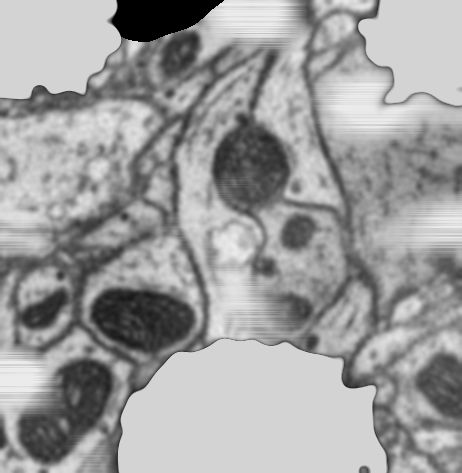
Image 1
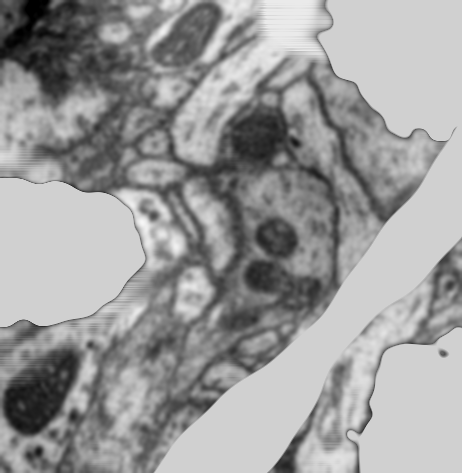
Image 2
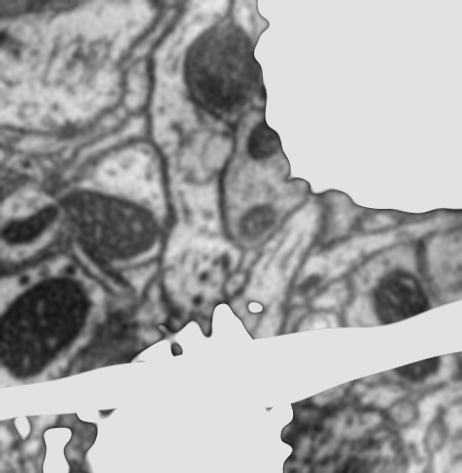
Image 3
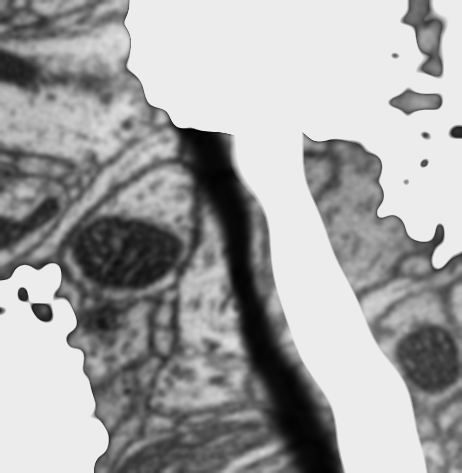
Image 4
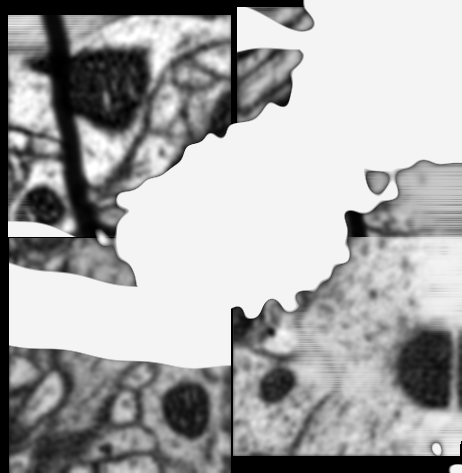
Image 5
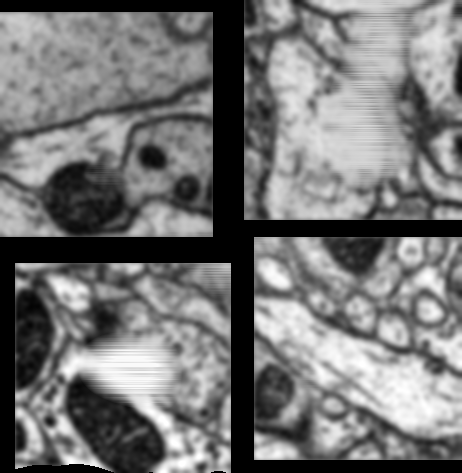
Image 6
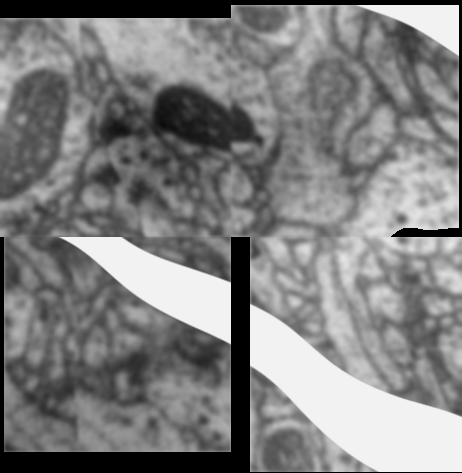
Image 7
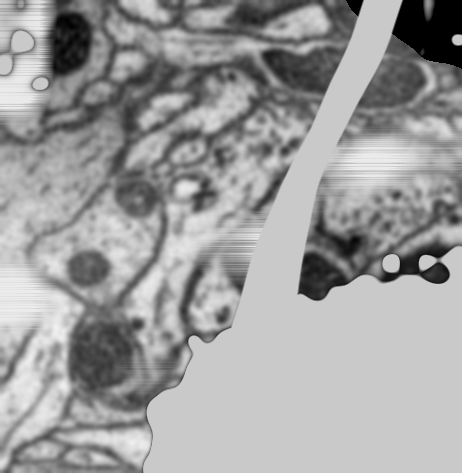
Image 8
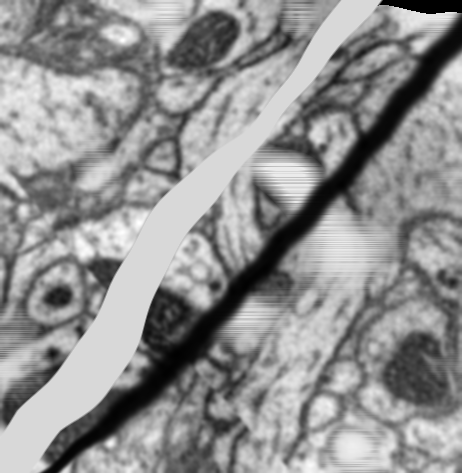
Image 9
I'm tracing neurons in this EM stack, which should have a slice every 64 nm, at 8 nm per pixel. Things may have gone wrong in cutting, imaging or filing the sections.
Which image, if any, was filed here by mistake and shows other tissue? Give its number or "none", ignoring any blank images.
7

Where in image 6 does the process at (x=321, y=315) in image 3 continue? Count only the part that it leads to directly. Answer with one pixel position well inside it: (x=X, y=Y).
(x=393, y=329)

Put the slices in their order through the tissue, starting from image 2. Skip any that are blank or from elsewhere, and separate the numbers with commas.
2, 9, 6, 1, 3, 4, 8, 5

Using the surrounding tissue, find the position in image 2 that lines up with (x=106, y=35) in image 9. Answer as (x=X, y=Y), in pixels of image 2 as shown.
(x=96, y=35)

